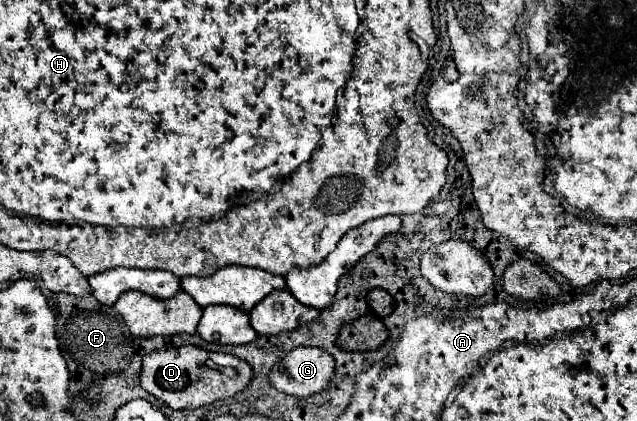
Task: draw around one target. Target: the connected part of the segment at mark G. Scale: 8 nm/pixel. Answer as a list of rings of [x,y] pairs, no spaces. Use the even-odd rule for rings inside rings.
[[[295,348],[285,360],[279,360],[269,380],[271,384],[289,396],[309,398],[323,392],[333,380],[335,360],[329,352],[321,348]]]

